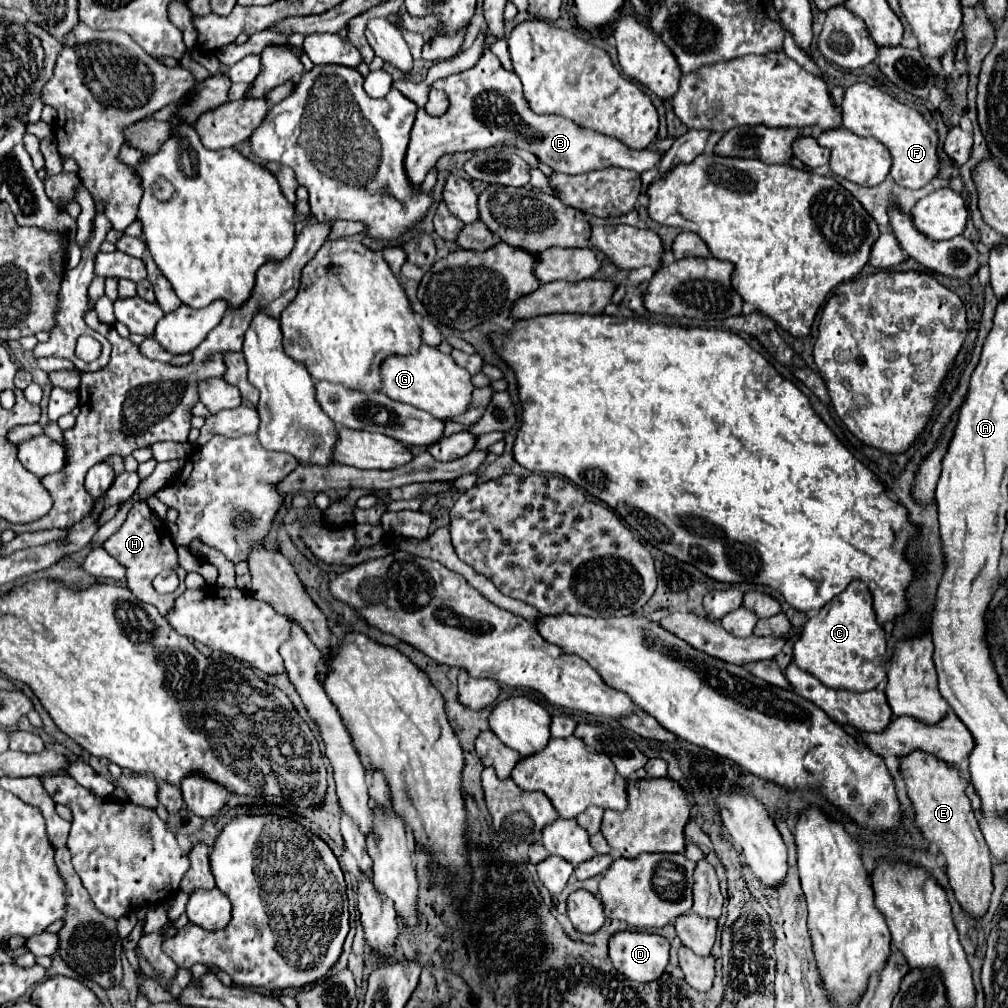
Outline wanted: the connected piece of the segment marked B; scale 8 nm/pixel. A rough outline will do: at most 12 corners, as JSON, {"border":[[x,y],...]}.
{"border":[[493,52],[441,78],[403,162],[421,184],[443,154],[527,148],[565,174],[661,160],[535,114]]}

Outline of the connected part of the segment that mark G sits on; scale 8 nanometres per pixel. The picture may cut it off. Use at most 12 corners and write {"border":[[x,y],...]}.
{"border":[[421,344],[383,360],[379,392],[439,420],[467,410],[473,384]]}

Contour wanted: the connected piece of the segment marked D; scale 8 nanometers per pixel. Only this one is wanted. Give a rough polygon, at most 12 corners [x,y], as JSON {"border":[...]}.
{"border":[[649,932],[611,938],[613,966],[647,984],[669,962],[669,940]]}

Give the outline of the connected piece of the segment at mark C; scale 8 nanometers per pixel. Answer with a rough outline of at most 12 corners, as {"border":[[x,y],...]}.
{"border":[[861,580],[813,614],[793,660],[829,688],[887,676],[885,630]]}

